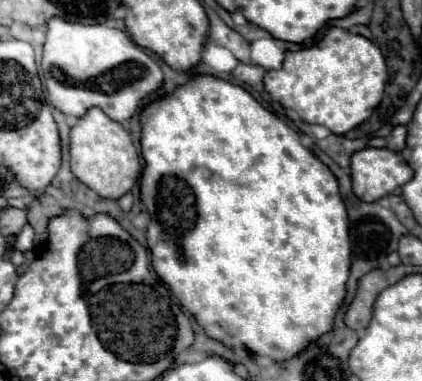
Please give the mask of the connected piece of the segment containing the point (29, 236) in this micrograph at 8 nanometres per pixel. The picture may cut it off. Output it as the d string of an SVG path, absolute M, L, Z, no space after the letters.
M24 225L24 229L18 233L18 239L16 239L16 249L20 251L28 251L34 247L34 231L30 225Z

